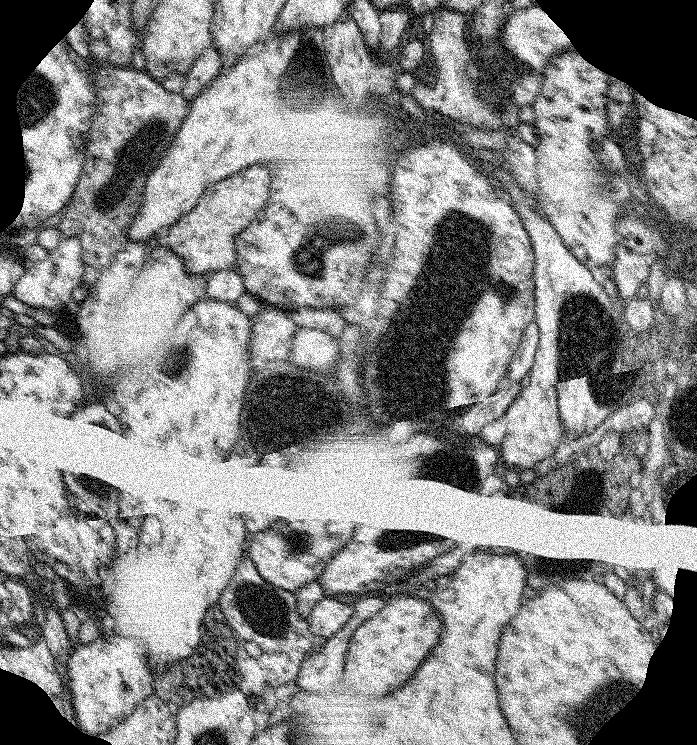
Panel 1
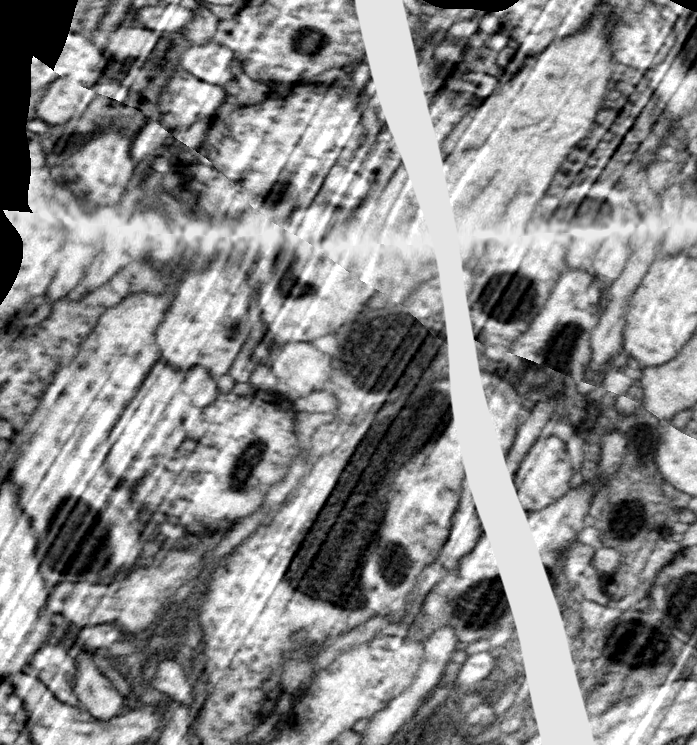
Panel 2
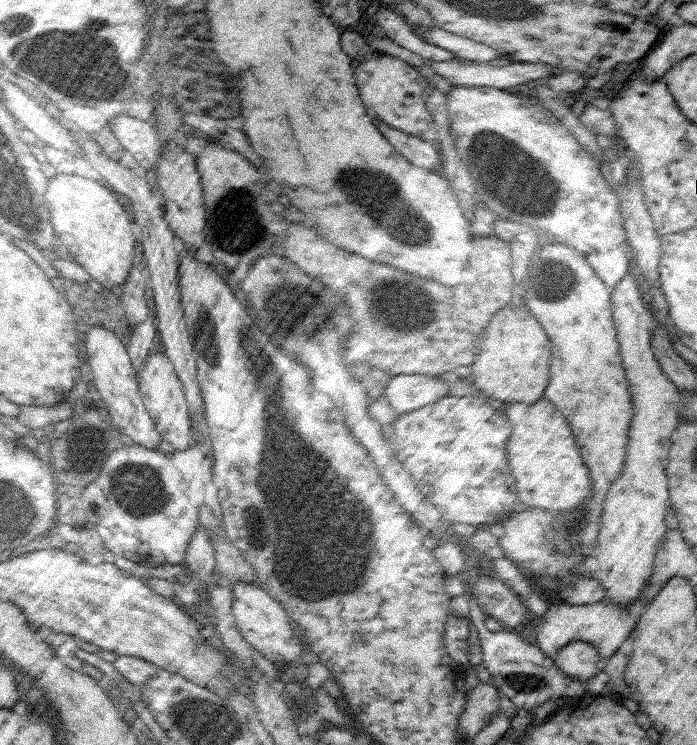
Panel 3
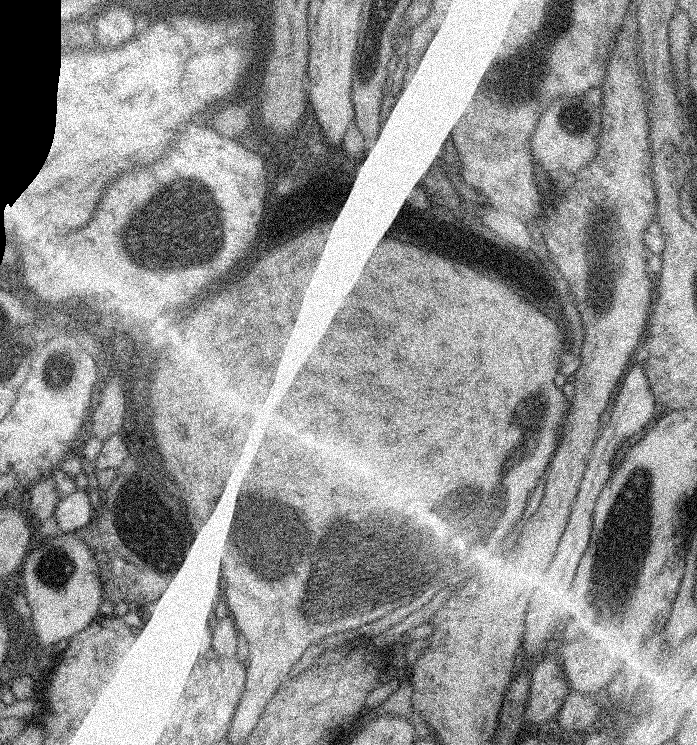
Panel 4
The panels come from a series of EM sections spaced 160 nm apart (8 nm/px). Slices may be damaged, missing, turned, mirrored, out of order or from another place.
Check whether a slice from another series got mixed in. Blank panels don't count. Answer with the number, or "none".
4

